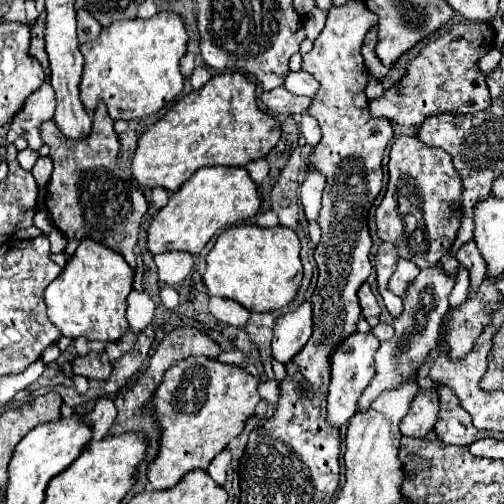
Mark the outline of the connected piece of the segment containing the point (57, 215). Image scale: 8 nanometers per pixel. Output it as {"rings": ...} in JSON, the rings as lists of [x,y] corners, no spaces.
{"rings":[[[100,104],[94,110],[92,132],[88,138],[84,138],[84,142],[70,142],[64,138],[52,120],[42,122],[40,136],[44,144],[50,146],[50,158],[54,162],[54,172],[46,188],[46,208],[54,226],[68,240],[64,254],[72,256],[82,238],[92,238],[106,244],[114,252],[120,252],[128,266],[136,270],[134,246],[138,242],[140,222],[148,210],[148,202],[116,164],[120,142],[106,106]]]}

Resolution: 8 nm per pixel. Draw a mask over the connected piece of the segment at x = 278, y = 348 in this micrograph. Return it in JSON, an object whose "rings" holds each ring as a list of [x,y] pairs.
{"rings":[[[302,302],[294,312],[288,312],[276,320],[274,340],[272,340],[272,356],[286,364],[302,350],[312,334],[312,306],[310,302]]]}

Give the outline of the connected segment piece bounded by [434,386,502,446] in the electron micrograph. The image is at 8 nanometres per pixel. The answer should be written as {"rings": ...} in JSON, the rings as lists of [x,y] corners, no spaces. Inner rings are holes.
{"rings":[[[436,386],[436,391],[440,401],[440,411],[437,416],[437,422],[436,426],[434,426],[434,430],[436,430],[436,436],[438,436],[444,444],[462,444],[462,446],[468,446],[468,444],[472,444],[472,442],[476,442],[476,440],[480,440],[480,438],[486,438],[486,436],[502,440],[502,438],[498,436],[498,432],[476,430],[472,424],[471,416],[462,408],[460,401],[450,388],[446,388],[446,386],[438,386],[437,389]]]}

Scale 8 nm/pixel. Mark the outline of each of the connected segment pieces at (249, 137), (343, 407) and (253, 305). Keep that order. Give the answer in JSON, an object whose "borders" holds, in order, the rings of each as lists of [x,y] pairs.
{"borders":[[[[226,72],[212,76],[200,90],[184,94],[172,104],[162,120],[158,120],[138,138],[138,148],[132,160],[132,176],[136,182],[144,188],[160,186],[176,192],[196,170],[204,166],[246,166],[252,160],[264,158],[280,140],[280,124],[256,106],[254,90],[256,84],[248,76],[240,72]]],[[[352,334],[344,340],[344,346],[332,354],[332,380],[328,388],[328,422],[342,426],[356,414],[356,402],[374,374],[374,352],[378,350],[378,340],[372,334]]],[[[240,224],[226,228],[206,256],[204,284],[210,296],[230,298],[250,312],[272,312],[294,300],[302,280],[300,240],[292,228]]]]}

